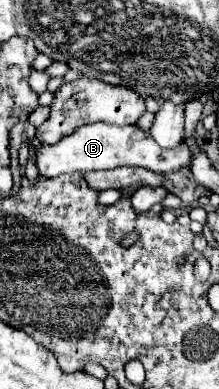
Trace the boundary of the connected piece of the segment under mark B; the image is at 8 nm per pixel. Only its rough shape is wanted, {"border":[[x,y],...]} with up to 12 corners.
{"border":[[90,123],[34,147],[40,177],[116,167],[188,169],[140,127]]}

